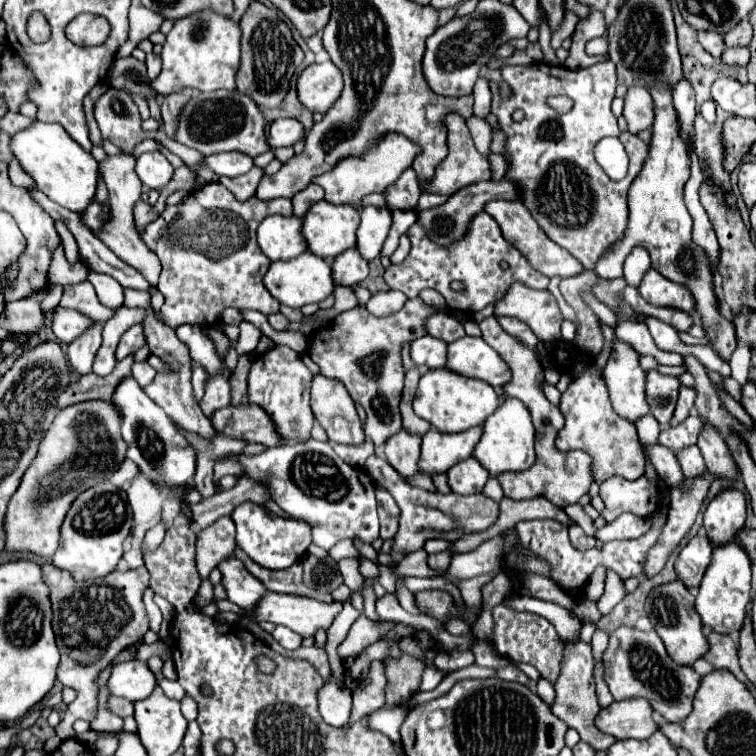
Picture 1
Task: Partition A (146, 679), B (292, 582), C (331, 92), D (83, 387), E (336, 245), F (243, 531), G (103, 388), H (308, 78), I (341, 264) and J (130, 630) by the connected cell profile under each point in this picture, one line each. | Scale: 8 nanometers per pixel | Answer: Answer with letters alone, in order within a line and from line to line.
A
B
C H
D G
E
F
I
J

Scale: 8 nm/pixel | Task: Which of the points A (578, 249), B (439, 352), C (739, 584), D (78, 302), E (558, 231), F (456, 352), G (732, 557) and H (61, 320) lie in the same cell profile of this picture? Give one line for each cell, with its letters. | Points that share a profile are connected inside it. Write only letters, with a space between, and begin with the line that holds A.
A E
B
C G
D
F
H

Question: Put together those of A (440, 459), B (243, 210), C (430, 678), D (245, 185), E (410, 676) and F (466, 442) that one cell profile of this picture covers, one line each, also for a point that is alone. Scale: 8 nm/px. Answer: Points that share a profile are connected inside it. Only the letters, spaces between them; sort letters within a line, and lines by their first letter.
A F
B
C
D
E

